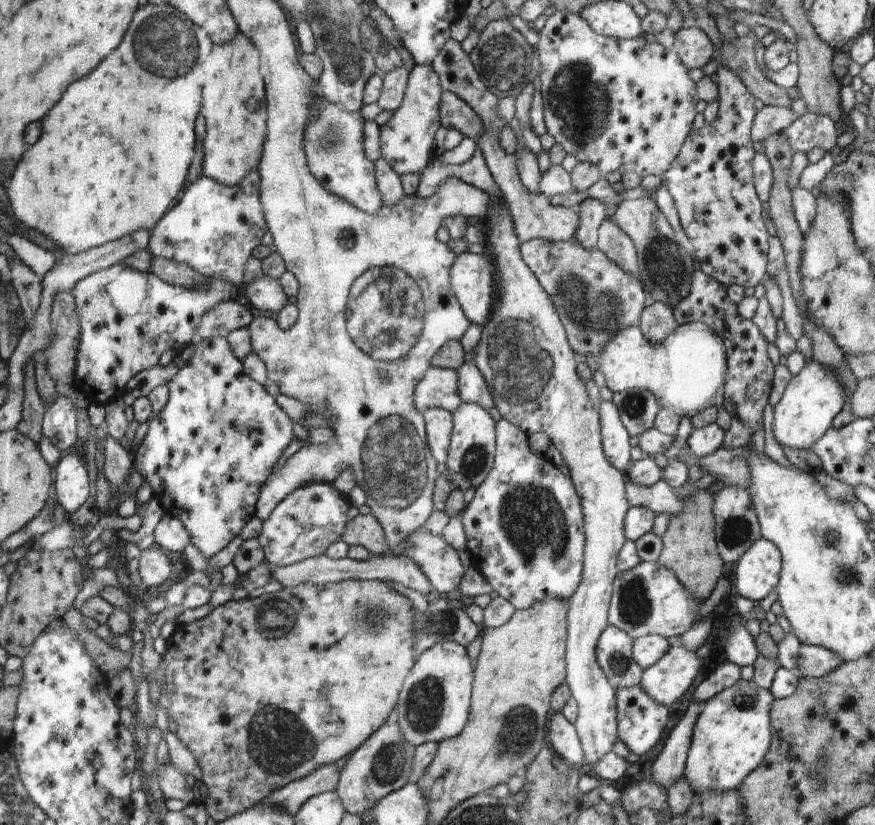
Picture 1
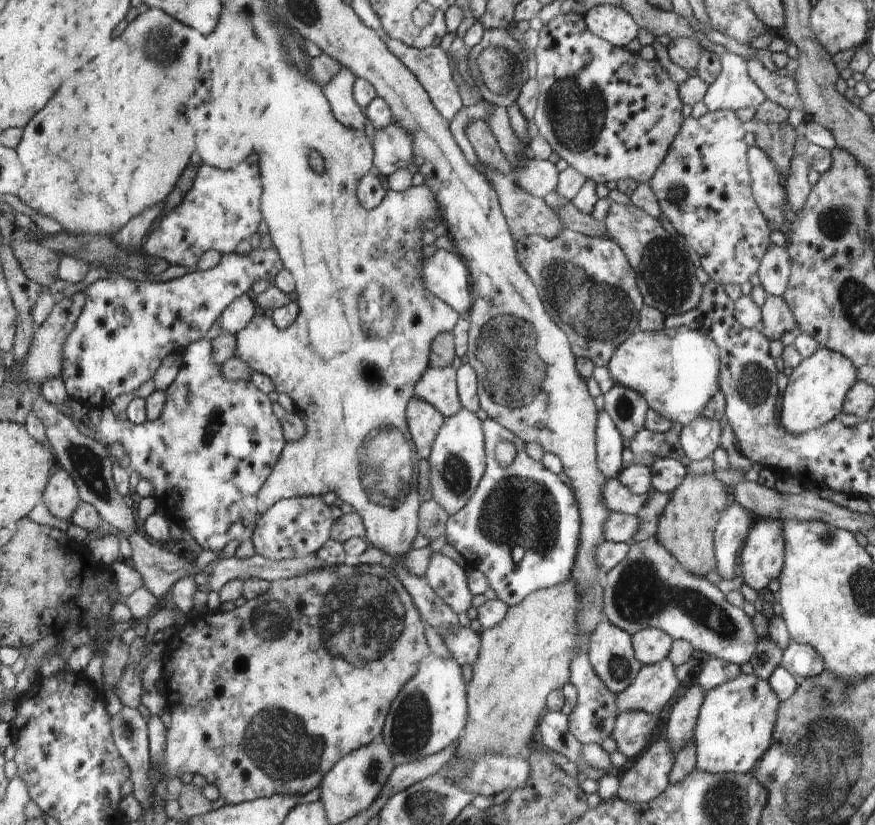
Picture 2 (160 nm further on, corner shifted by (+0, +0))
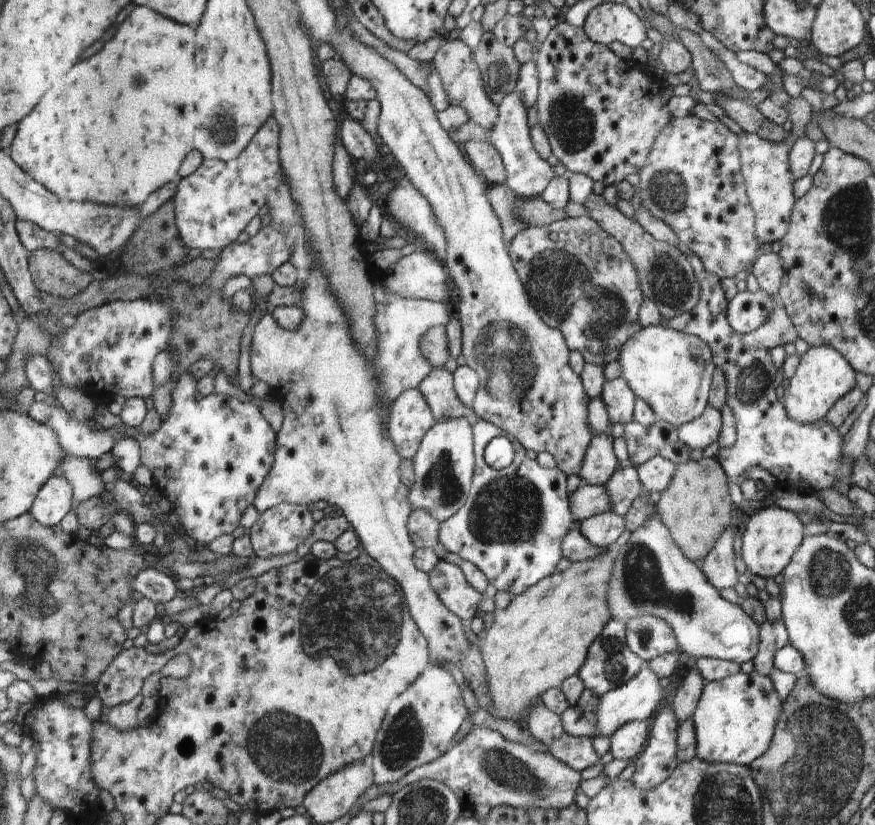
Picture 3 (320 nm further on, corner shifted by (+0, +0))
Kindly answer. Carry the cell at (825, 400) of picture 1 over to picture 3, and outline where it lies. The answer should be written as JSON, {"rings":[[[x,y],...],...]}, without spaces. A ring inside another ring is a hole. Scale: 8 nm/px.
{"rings":[[[830,346],[810,347],[785,391],[784,406],[789,418],[801,424],[814,424],[826,418],[833,406],[857,386],[857,373],[849,360]]]}

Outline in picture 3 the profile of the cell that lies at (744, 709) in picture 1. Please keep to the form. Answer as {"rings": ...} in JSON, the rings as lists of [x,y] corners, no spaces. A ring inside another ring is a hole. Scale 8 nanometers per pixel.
{"rings":[[[744,672],[705,684],[696,711],[692,715],[697,739],[697,758],[708,763],[749,766],[769,748],[774,726],[782,710],[776,685],[769,676]]]}

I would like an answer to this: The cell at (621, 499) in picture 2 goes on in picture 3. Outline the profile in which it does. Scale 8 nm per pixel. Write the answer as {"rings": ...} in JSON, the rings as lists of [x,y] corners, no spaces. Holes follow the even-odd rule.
{"rings":[[[582,484],[574,494],[569,494],[570,510],[573,511],[574,521],[587,520],[589,517],[610,510],[610,498],[605,486]]]}

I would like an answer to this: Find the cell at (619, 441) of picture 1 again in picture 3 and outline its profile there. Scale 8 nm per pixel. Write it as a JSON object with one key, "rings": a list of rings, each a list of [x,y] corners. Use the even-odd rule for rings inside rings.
{"rings":[[[593,434],[580,477],[591,486],[605,486],[618,470],[619,460],[614,455],[614,439],[610,434]]]}

